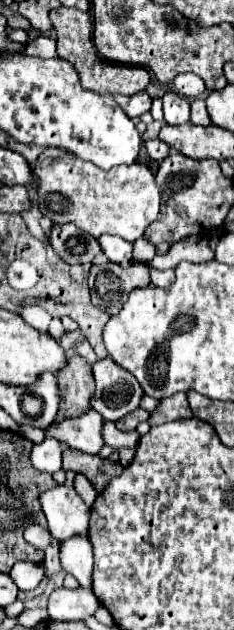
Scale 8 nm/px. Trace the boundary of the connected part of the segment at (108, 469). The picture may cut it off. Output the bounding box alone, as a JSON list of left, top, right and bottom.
[63,448,123,492]

